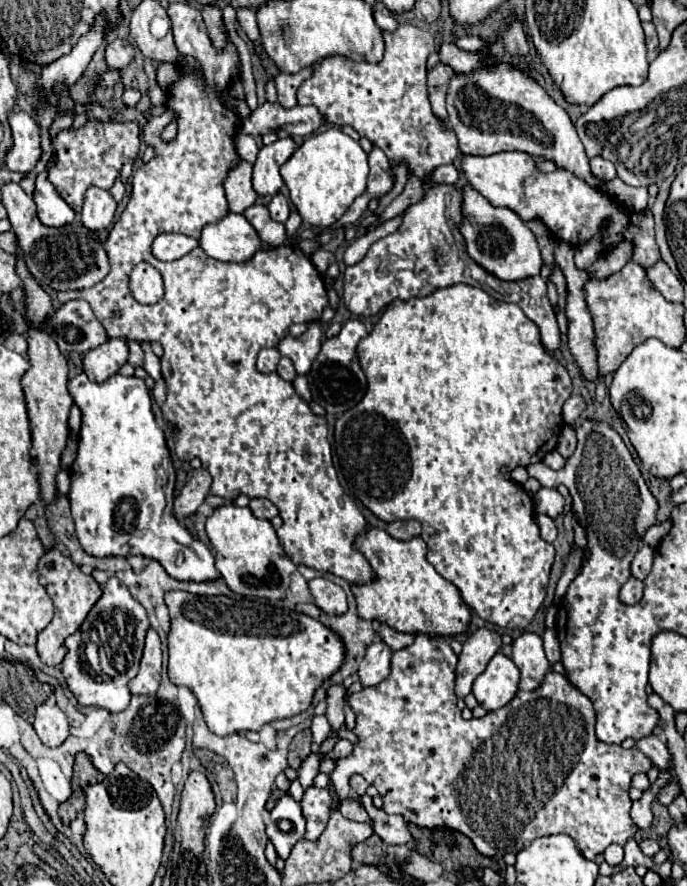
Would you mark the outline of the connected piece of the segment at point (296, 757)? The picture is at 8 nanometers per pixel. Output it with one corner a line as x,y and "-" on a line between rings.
303,729
301,733
295,735
295,739
289,745
289,767
299,769
301,763
309,757
311,753
311,729

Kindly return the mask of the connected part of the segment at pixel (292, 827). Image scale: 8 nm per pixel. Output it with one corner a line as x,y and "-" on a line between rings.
289,793
279,799
271,811
271,821
267,823
267,837
273,841
277,855
287,859
293,845
305,835
305,817
301,813
301,803

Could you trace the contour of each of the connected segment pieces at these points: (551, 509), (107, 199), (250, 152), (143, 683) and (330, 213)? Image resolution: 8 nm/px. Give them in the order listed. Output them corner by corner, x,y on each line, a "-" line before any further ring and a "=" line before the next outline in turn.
541,487
541,489
535,493
533,503
535,503
535,511
537,511
537,513
543,513
543,515
549,515
551,519
557,519
557,517
563,513
565,499
559,495
557,489
=
89,187
83,199
83,215
81,221
91,231
107,229
113,221
117,203
113,195
101,187
=
239,133
235,137
235,149
237,149
237,153
239,153
241,159
245,159
249,163
255,163
257,153
259,153
259,147
257,147
257,143
255,143
255,139
251,135
=
149,627
139,673
137,673
137,677
129,683
131,693
133,693
133,695
153,695
153,693
159,689
161,667
163,667
161,639
159,639
157,631
155,631
153,627
=
337,127
311,135
291,159
281,167
281,177
289,189
289,197
297,207
301,219
313,227
333,225
351,203
367,189
367,153
361,145

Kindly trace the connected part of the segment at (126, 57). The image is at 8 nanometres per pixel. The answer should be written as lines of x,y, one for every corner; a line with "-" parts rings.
115,39
105,49
105,61
111,69
121,69
133,61
133,45
123,39

